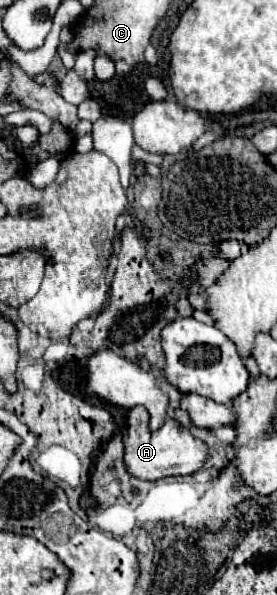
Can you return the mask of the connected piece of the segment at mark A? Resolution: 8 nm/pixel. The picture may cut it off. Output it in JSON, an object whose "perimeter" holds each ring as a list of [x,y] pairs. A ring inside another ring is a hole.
{"perimeter":[[[135,406],[127,414],[127,430],[125,430],[125,464],[127,470],[141,480],[159,480],[165,476],[183,476],[197,472],[209,452],[203,440],[195,438],[187,428],[183,428],[177,420],[167,418],[165,424],[157,430],[149,430],[149,412],[141,406]]]}

